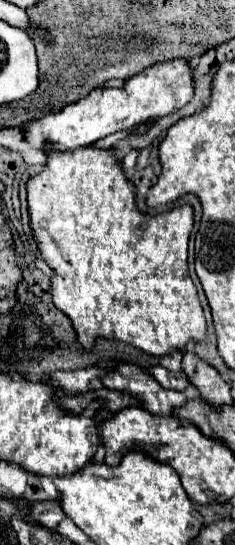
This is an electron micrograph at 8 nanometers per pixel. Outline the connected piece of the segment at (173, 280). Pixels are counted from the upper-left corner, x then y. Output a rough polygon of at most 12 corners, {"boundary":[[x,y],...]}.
{"boundary":[[115,151],[27,181],[53,303],[91,349],[205,339],[191,205],[147,215]]}

